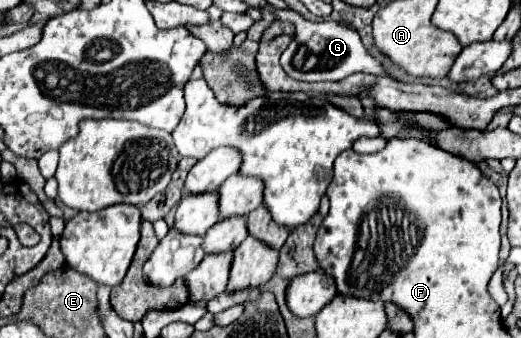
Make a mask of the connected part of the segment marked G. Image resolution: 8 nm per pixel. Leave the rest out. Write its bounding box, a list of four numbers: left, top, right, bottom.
[280,19,392,81]

